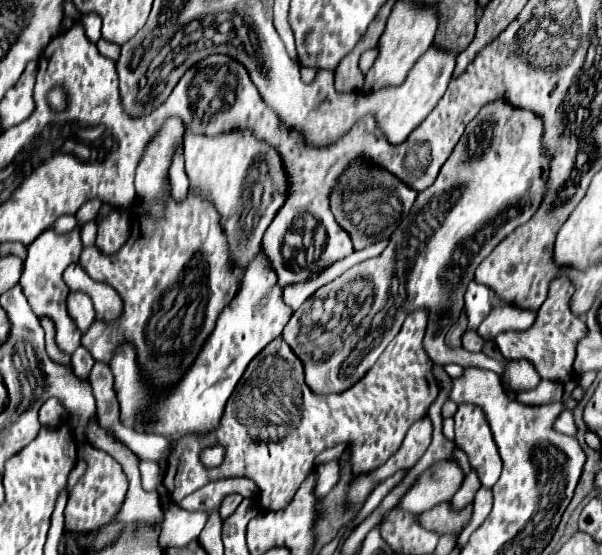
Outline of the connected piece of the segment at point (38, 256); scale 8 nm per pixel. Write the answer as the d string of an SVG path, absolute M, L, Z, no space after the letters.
M80 227L64 235L55 234L51 228L47 228L35 238L33 244L29 244L27 260L25 260L23 274L21 274L21 288L23 288L23 294L27 296L29 304L33 306L33 312L37 316L47 314L53 318L55 328L57 328L57 336L55 336L57 346L67 354L73 354L81 346L81 332L75 326L75 322L69 318L67 308L65 308L69 288L63 282L63 270L71 262L79 260L81 250L83 250L83 244L81 244Z

